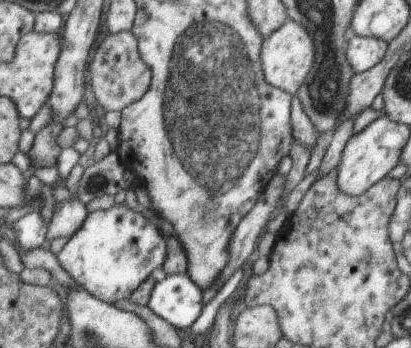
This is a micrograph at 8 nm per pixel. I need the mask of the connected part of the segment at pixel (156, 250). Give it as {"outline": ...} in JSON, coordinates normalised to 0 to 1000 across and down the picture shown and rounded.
{"outline":[[[277,586],[263,603],[214,612],[197,655],[139,730],[144,764],[212,839],[265,874],[316,862],[319,848],[367,796],[377,770],[397,767],[406,695],[392,678],[389,644],[367,638],[309,589]]]}

